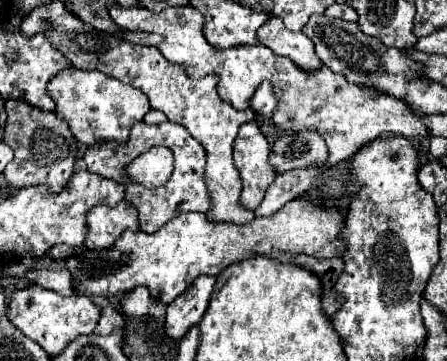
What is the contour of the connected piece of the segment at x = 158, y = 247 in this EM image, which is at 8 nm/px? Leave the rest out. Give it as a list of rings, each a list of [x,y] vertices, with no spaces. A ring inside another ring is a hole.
[[[306,196],[288,202],[274,216],[254,218],[244,226],[232,222],[210,222],[202,212],[186,212],[178,214],[154,234],[124,232],[110,250],[86,250],[84,256],[72,256],[68,258],[68,270],[72,272],[78,294],[122,296],[136,286],[146,286],[154,298],[170,304],[200,274],[218,276],[230,262],[242,260],[244,254],[282,252],[308,254],[314,258],[340,258],[346,250],[344,240],[340,240],[344,218],[346,216],[340,208],[326,208],[322,200]],[[166,262],[176,270],[166,270]]]

